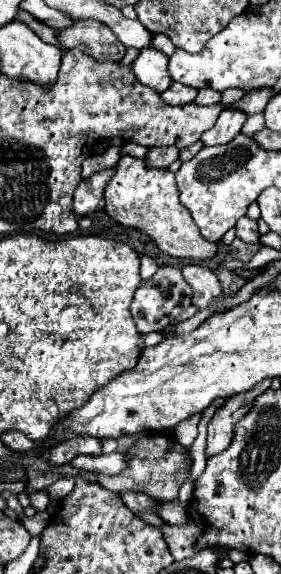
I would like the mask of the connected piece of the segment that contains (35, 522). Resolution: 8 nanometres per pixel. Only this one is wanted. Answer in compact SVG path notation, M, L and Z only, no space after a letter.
M46 510L42 513L37 512L31 518L23 517L21 523L31 537L41 536L42 531L49 524L49 513Z

